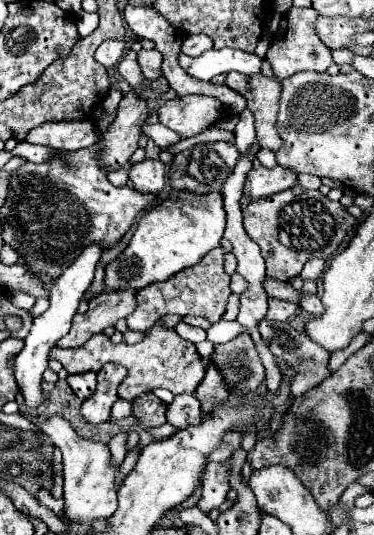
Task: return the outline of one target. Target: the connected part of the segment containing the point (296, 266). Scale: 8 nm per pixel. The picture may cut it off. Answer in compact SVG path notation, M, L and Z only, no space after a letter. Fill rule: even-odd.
M299 185L265 199L251 201L243 209L243 227L251 241L261 247L267 263L267 275L277 281L289 281L299 275L311 257L329 259L343 243L347 229L357 223L339 201L331 201L321 191L301 191Z

